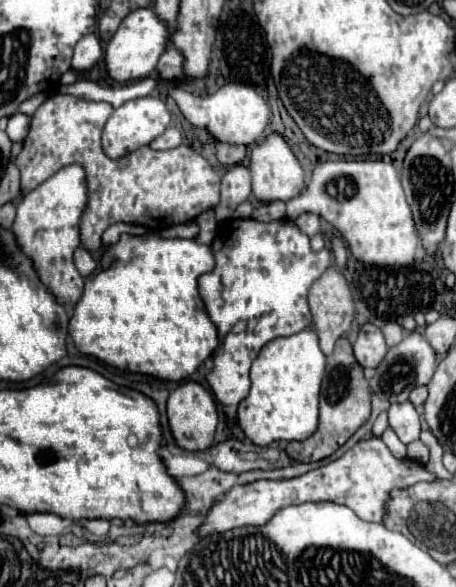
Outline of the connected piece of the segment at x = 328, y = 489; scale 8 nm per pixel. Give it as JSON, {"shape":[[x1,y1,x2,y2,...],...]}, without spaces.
{"shape":[[379,437,361,439,339,459,323,467,317,467,301,477,281,481,261,479,257,483,233,487,233,491,229,491,225,499,215,503,213,511,209,511,205,527,201,527,201,537,205,537,209,531,229,531,245,525,265,525,277,511,307,501,335,501,353,509,355,515,361,517,363,521,383,523,387,501,393,489,407,489,419,481,435,481,435,479,437,477,425,465,421,471,419,461,409,457,397,459]]}

